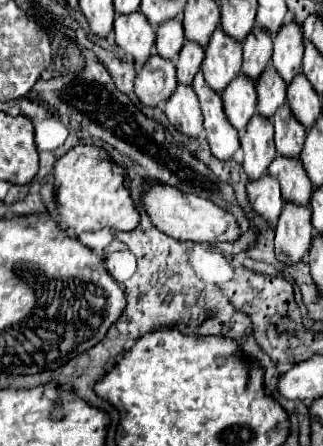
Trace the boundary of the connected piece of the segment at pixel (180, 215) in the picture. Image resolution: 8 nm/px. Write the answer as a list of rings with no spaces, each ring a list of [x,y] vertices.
[[[152,184],[152,188],[148,188],[144,196],[144,204],[152,224],[166,236],[172,236],[174,240],[180,242],[204,242],[204,244],[236,242],[242,234],[236,218],[230,212],[214,206],[214,202],[206,198],[198,198],[194,194],[182,194],[180,190],[174,190],[170,186],[156,188]]]

